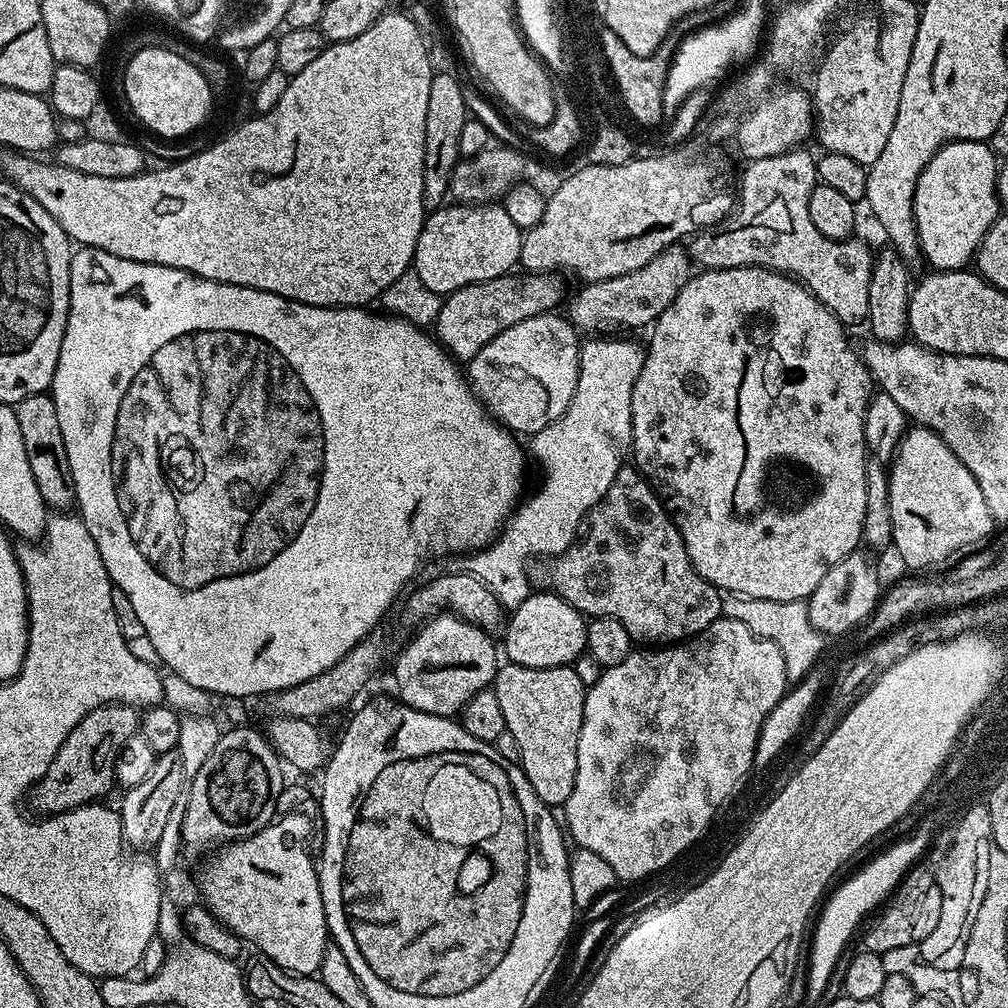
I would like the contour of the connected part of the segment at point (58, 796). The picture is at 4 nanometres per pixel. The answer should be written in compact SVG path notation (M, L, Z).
M119 702L90 710L90 714L66 734L66 742L62 742L58 754L54 754L54 762L50 762L44 777L32 785L33 806L40 814L55 814L103 801L103 796L117 787L118 754L129 738L137 735L141 719L141 713L133 705Z

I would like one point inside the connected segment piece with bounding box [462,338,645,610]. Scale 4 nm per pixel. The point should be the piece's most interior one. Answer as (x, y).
(580, 453)

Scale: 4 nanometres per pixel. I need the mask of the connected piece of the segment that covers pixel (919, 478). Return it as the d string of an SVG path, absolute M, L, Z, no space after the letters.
M909 427L900 439L900 449L890 465L888 489L891 547L896 548L901 562L908 568L932 568L935 564L947 565L953 558L971 556L987 541L984 539L994 527L974 474L958 462L958 454L929 428Z

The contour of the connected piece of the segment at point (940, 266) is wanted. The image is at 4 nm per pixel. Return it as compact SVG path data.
M955 140L953 144L947 144L936 151L926 170L922 170L918 186L914 190L914 218L923 259L928 259L935 271L954 272L969 267L970 261L980 248L982 238L1002 212L1000 196L996 193L997 171L996 153L987 143L978 140Z

